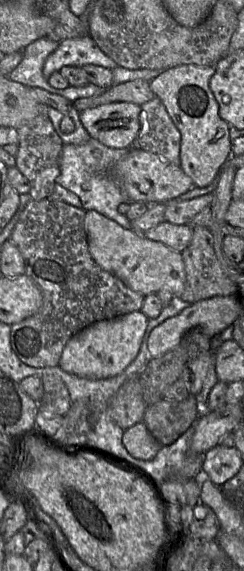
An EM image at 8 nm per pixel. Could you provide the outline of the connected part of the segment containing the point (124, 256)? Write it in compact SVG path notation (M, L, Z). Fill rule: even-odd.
M95 210L86 211L84 229L89 253L95 263L120 279L131 290L144 297L160 290L168 290L178 297L183 293L186 272L181 252L161 242L147 239L142 233L125 229Z

